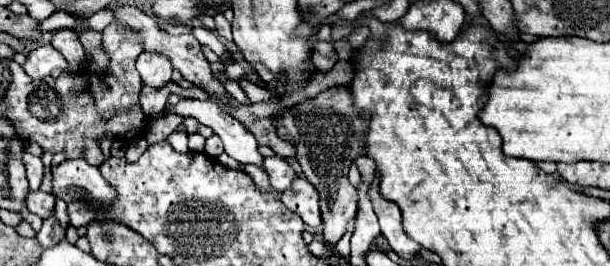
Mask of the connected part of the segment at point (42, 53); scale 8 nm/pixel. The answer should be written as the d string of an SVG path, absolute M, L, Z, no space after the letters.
M49 43L39 45L37 49L29 51L29 53L27 53L27 61L23 63L25 73L27 73L29 77L33 77L33 79L43 79L43 77L47 77L55 67L61 67L61 69L64 69L64 71L71 75L77 75L83 70L83 68L77 71L72 70L68 66L66 59L61 57L59 51L53 49Z

